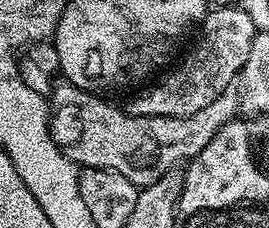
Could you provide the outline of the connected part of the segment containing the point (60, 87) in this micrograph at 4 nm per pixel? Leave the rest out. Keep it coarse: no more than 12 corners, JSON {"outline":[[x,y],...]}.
{"outline":[[63,80],[51,139],[140,188],[240,113],[228,88],[188,118],[137,116]]}

